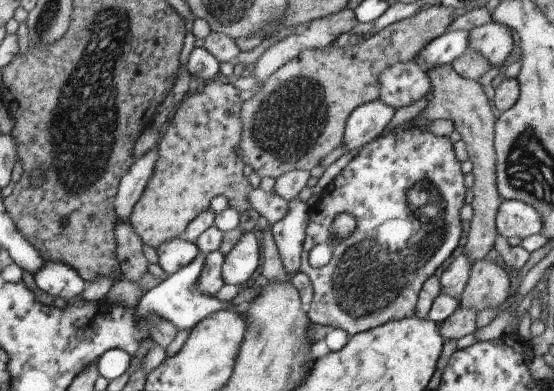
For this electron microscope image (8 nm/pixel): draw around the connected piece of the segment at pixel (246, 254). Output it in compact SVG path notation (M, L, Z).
M252 230L243 232L237 244L224 256L221 268L223 284L235 287L244 287L251 282L251 275L257 268L257 240Z

